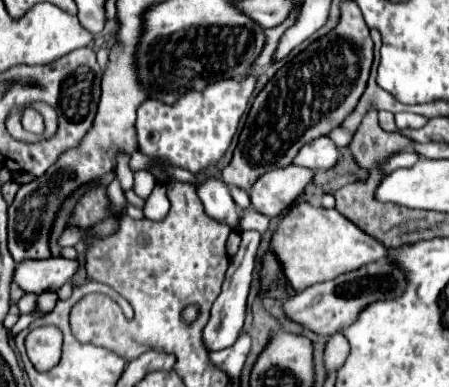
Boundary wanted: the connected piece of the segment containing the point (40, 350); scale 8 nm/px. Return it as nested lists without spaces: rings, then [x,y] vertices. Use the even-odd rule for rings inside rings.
[[[54,325],[32,329],[26,337],[26,353],[38,371],[48,371],[60,361],[62,333]]]

